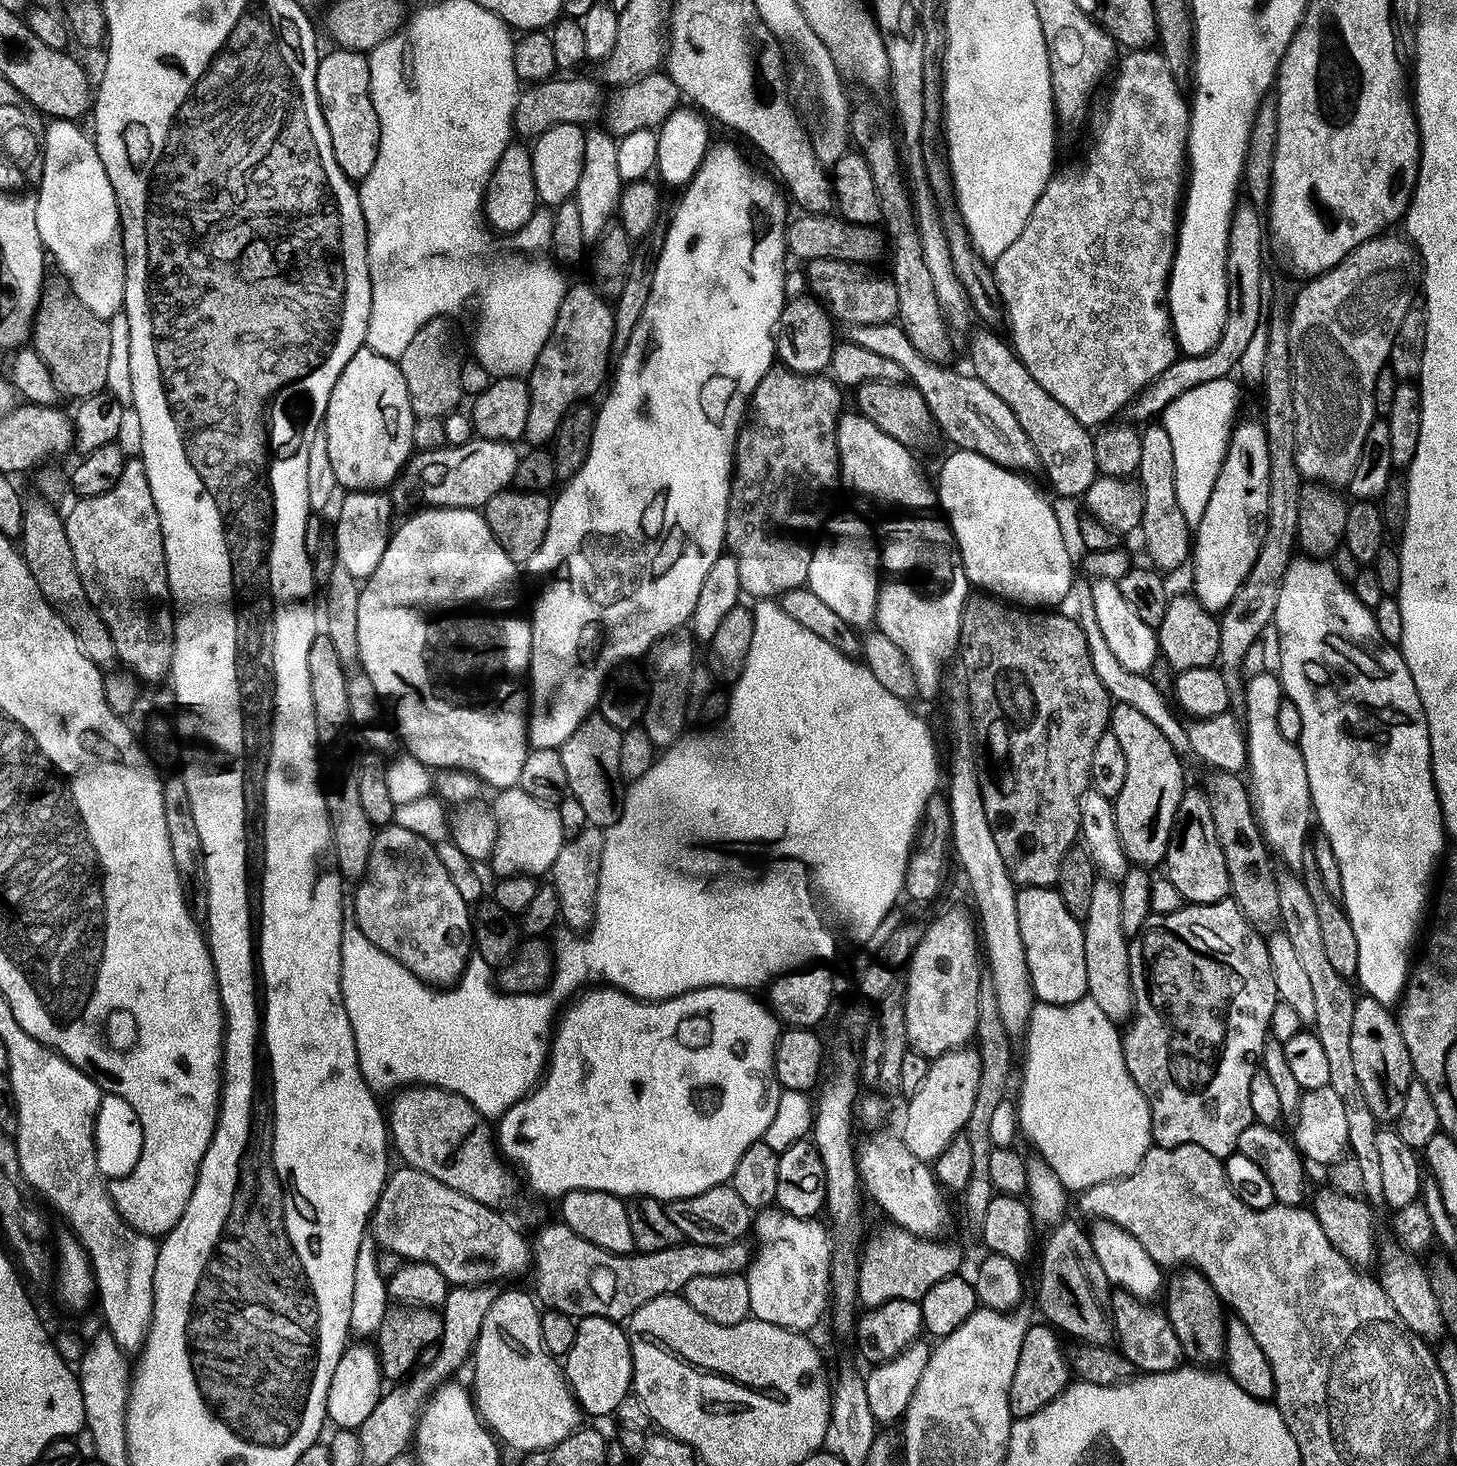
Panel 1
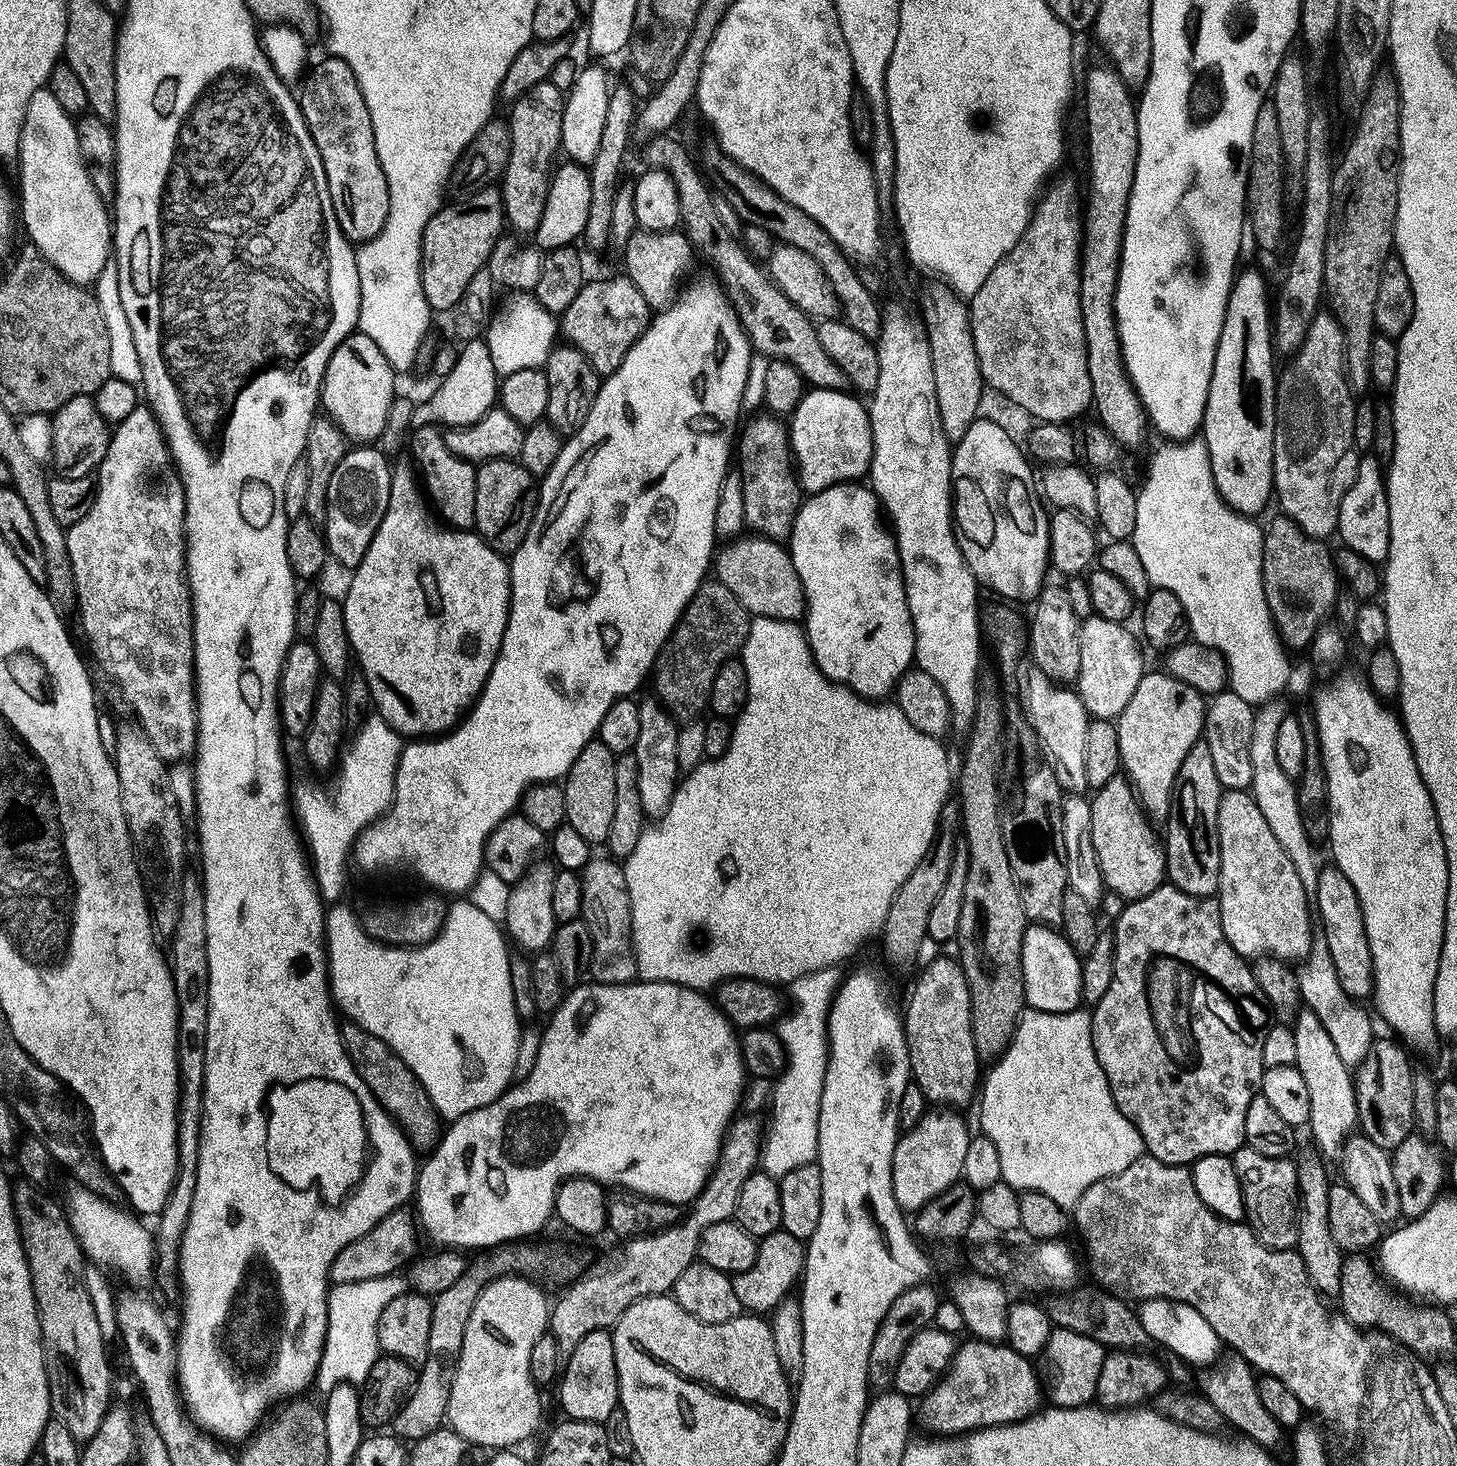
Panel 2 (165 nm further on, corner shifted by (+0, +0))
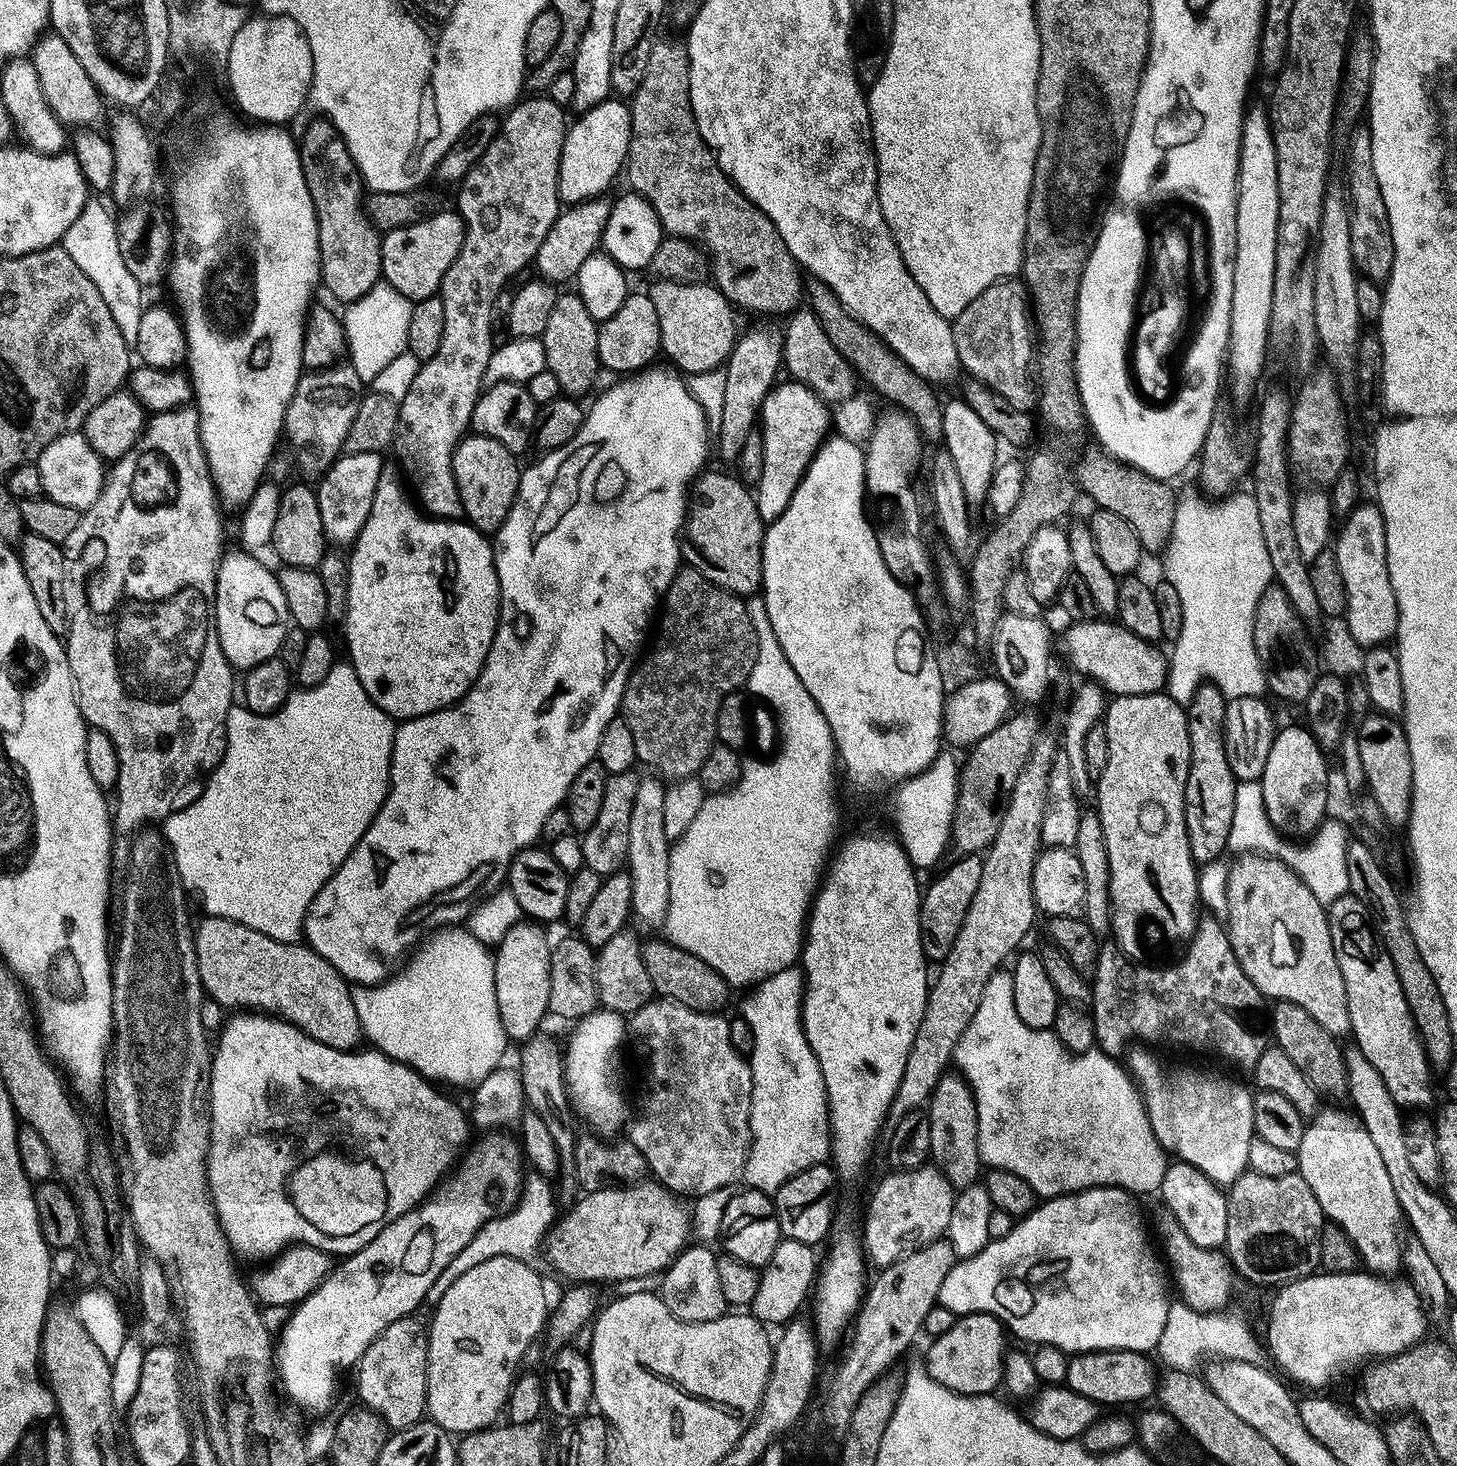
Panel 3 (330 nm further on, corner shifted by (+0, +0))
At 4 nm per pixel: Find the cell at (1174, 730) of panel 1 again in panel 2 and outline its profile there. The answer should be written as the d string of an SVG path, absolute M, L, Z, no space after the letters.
M1227 789L1221 793L1216 829L1219 834L1220 856L1216 901L1221 912L1221 928L1228 944L1242 958L1270 956L1287 962L1296 962L1307 957L1314 944L1314 939L1312 940L1314 920L1310 915L1309 889L1302 882L1294 862L1275 837L1261 808L1247 791Z

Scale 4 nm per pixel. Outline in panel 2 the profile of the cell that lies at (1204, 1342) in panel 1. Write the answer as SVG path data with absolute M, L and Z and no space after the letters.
M1224 1354L1215 1364L1205 1367L1200 1373L1202 1374L1200 1388L1198 1388L1199 1395L1207 1398L1210 1406L1214 1406L1218 1414L1222 1414L1225 1425L1229 1429L1237 1428L1240 1431L1237 1433L1241 1437L1251 1440L1252 1443L1262 1448L1275 1449L1274 1446L1282 1435L1282 1429L1280 1424L1274 1422L1274 1418L1270 1418L1269 1412L1266 1411L1266 1406L1258 1394L1257 1373L1252 1365L1246 1362L1246 1358L1235 1354Z

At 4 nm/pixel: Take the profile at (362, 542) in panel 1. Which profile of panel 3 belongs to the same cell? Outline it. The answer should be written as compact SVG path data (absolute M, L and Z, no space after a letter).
M349 452L336 459L324 475L319 477L316 497L318 510L322 510L322 526L324 535L333 545L355 545L360 537L362 526L366 526L366 518L370 514L370 506L374 506L374 494L378 490L378 478L382 467L381 453Z

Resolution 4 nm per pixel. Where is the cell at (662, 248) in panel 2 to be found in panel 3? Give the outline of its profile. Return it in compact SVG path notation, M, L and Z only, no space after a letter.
M657 279L655 283L653 288L647 289L647 293L654 302L654 310L658 310L663 355L668 355L684 374L723 369L738 339L734 305L721 294L719 288L708 282L684 283Z

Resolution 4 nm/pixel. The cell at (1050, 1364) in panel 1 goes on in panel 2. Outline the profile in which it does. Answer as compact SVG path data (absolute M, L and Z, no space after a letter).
M1053 1327L1049 1341L1038 1357L1038 1377L1047 1403L1057 1408L1091 1405L1096 1400L1098 1374L1102 1374L1105 1355L1104 1345L1094 1342L1094 1338L1086 1338L1086 1334L1074 1330Z

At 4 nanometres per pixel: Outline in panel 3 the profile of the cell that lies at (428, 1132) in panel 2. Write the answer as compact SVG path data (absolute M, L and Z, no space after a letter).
M205 915L203 921L195 925L193 936L195 938L195 953L198 954L198 970L199 978L203 984L203 988L207 997L218 1002L228 1010L251 1010L261 1011L267 1015L275 1015L286 1021L290 1021L296 1028L302 1029L308 1036L314 1038L316 1041L322 1042L324 1045L330 1046L332 1049L338 1049L339 1052L355 1051L364 1040L364 1035L361 1030L361 1023L358 1020L358 1012L354 1008L352 998L351 985L341 973L334 968L320 954L307 946L305 943L284 943L278 942L277 939L270 938L269 935L261 934L258 930L250 928L244 924L240 924L234 920L226 919L224 917L216 917L212 915Z

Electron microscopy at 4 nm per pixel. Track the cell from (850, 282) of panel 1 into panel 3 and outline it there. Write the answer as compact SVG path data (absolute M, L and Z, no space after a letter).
M657 39L650 50L645 77L630 97L632 137L626 161L627 187L650 202L660 219L661 229L669 237L691 240L707 253L715 287L737 309L791 313L802 300L802 269L790 254L786 242L782 242L776 223L758 205L750 202L750 198L746 198L720 168L716 153L708 147L696 125L690 106L689 82L687 47L681 41L679 44L676 40Z

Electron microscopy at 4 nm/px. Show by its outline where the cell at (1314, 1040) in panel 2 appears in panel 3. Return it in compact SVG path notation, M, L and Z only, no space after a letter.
M1323 1108L1307 1121L1302 1134L1298 1149L1298 1174L1314 1192L1314 1198L1318 1200L1318 1206L1322 1206L1325 1217L1337 1224L1346 1238L1350 1238L1367 1271L1373 1274L1399 1273L1402 1268L1402 1213L1398 1206L1398 1194L1394 1194L1394 1186L1390 1183L1390 1174L1386 1174L1386 1166L1370 1134L1366 1134L1363 1124L1351 1111L1348 1113L1340 1108Z

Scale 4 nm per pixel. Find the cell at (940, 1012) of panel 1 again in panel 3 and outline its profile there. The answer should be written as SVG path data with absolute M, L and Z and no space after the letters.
M945 1074L936 1083L936 1089L932 1091L932 1098L926 1105L928 1121L930 1122L930 1160L931 1163L947 1178L953 1189L968 1188L981 1179L982 1161L978 1150L976 1138L976 1100L972 1097L972 1090L968 1081L959 1074Z

